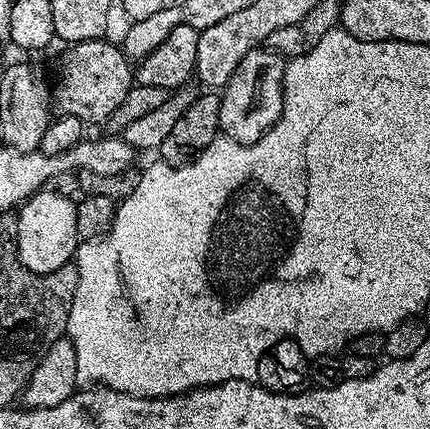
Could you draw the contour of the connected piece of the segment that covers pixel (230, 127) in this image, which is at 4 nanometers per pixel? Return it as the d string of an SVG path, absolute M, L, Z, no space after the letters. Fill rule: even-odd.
M270 48L250 50L237 64L233 76L229 76L226 86L219 94L221 116L219 128L224 138L237 140L237 144L248 146L257 144L261 136L271 131L271 126L283 111L283 77L285 76L285 59L283 55Z

